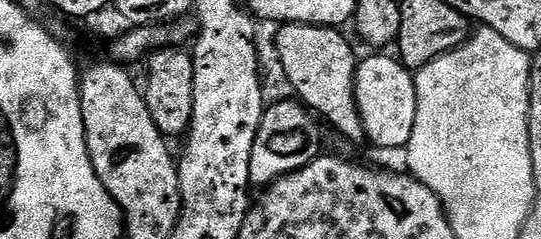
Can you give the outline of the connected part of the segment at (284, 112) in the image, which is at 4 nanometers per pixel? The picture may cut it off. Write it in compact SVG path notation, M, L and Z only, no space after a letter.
M289 99L282 100L279 104L271 103L262 113L260 130L256 130L256 142L252 142L251 185L270 184L289 172L308 166L308 162L312 162L320 155L319 125L315 117L297 99Z

